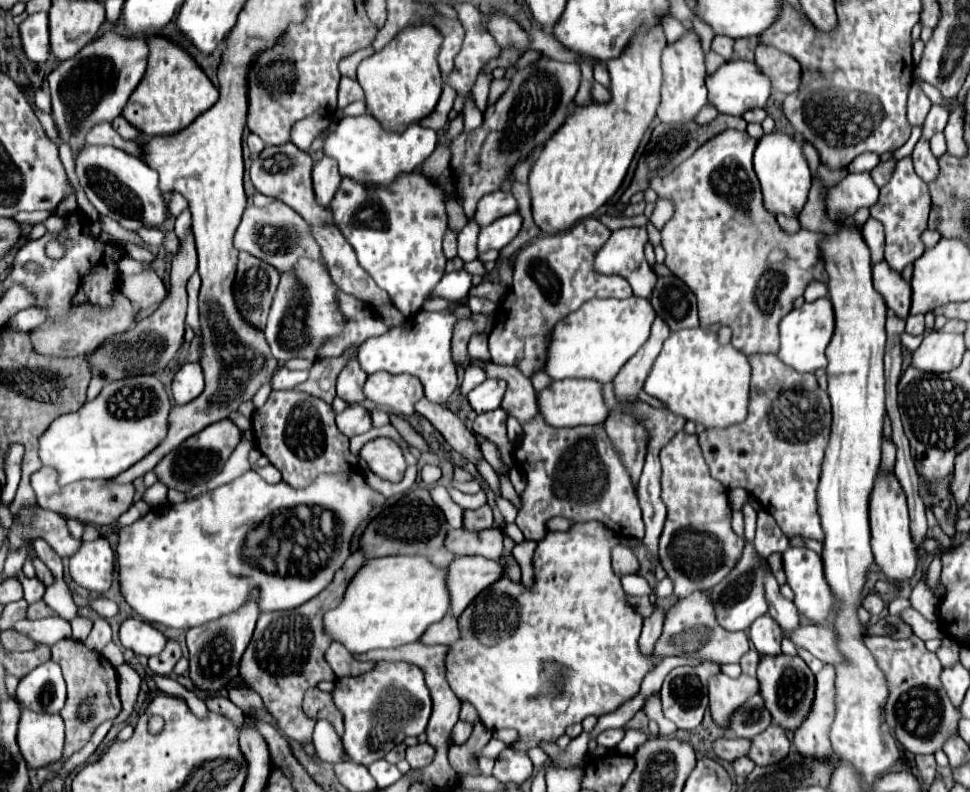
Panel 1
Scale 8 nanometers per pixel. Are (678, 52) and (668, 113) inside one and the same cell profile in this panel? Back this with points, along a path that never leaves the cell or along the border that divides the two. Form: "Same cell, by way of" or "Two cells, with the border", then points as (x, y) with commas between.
Same cell, by way of (688, 85)

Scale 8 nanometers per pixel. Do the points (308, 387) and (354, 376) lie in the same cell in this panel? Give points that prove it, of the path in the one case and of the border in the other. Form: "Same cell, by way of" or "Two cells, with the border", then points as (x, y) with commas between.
Two cells, with the border (337, 396), (336, 384), (338, 376), (340, 375), (340, 372), (344, 369), (344, 366), (346, 366), (346, 364), (349, 362), (350, 358), (356, 357)

